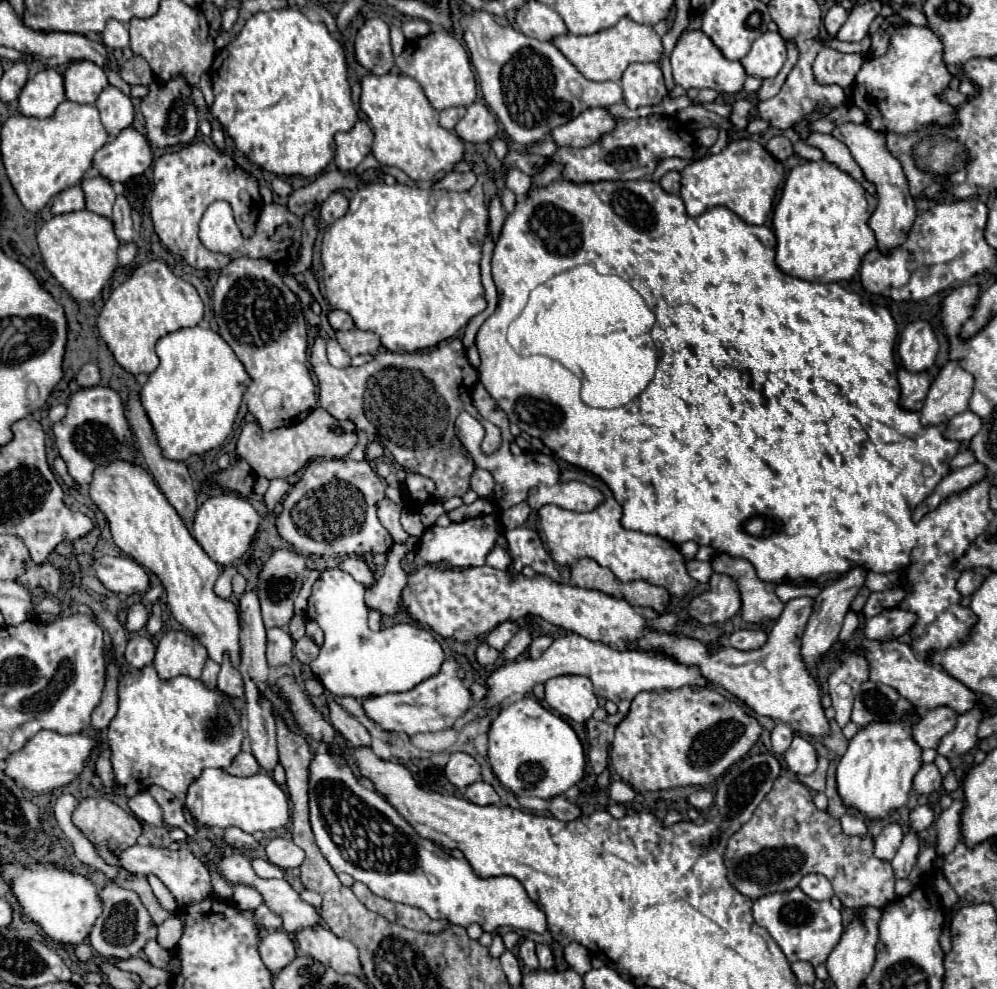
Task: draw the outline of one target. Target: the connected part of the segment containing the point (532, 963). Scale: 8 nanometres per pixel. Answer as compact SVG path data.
M525 939L521 945L519 945L519 957L521 961L529 967L529 969L539 969L539 961L537 961L537 955L535 955L535 943L531 939Z

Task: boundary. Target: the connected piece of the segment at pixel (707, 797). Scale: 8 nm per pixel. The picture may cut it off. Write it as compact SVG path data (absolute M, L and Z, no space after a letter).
M695 791L695 793L691 793L689 803L691 803L695 809L707 811L707 809L713 805L713 795L711 795L709 791Z

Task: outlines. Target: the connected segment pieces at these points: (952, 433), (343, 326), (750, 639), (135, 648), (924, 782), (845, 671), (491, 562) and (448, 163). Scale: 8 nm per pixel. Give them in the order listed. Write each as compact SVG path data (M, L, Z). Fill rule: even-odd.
M963 411L947 423L943 435L951 441L963 443L963 441L969 441L973 435L977 435L979 429L981 429L981 419L971 411Z
M335 309L335 311L329 313L329 323L331 323L331 327L335 331L349 331L349 329L355 327L353 319L345 311L339 311L339 309Z
M741 629L735 631L729 637L729 645L741 651L751 651L751 649L759 649L763 647L763 643L767 641L767 633L765 631L753 631L753 629Z
M133 637L127 643L125 659L133 667L145 667L145 665L153 663L153 655L155 655L155 645L153 645L153 641L149 637Z
M927 763L919 769L919 773L913 779L913 787L917 793L933 793L939 791L943 783L943 777L939 773L939 769L935 767L935 763Z
M849 653L847 659L843 659L843 663L831 673L829 695L837 711L835 719L841 727L851 717L851 707L853 707L853 697L855 697L853 687L861 687L861 683L867 679L869 679L867 661L863 659L863 655L857 655L857 653Z
M497 537L497 543L495 543L495 547L489 551L485 563L487 563L489 567L495 567L495 569L509 569L509 565L511 565L511 555L509 555L507 539L505 539L505 537Z
M369 73L361 79L359 105L361 105L361 111L367 113L369 123L373 127L375 139L373 139L371 151L381 165L397 167L415 181L419 181L419 179L431 181L431 179L443 179L455 167L455 163L459 163L463 159L463 153L465 153L463 141L439 125L439 113L427 103L425 93L419 87L419 83L415 83L415 79L411 79L407 75L397 75L397 73L387 73L387 75Z

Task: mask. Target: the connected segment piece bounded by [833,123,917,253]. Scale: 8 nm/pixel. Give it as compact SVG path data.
M845 123L845 125L835 127L833 137L837 137L839 141L843 141L849 147L853 159L857 161L857 165L863 171L863 177L867 181L871 181L877 189L879 203L877 203L875 213L869 219L869 227L877 239L877 249L881 253L887 253L887 251L903 245L907 241L907 235L911 231L911 225L915 221L917 211L915 211L915 203L913 203L913 197L909 193L909 185L907 185L905 175L903 175L901 163L885 147L885 135L871 131L867 125Z

